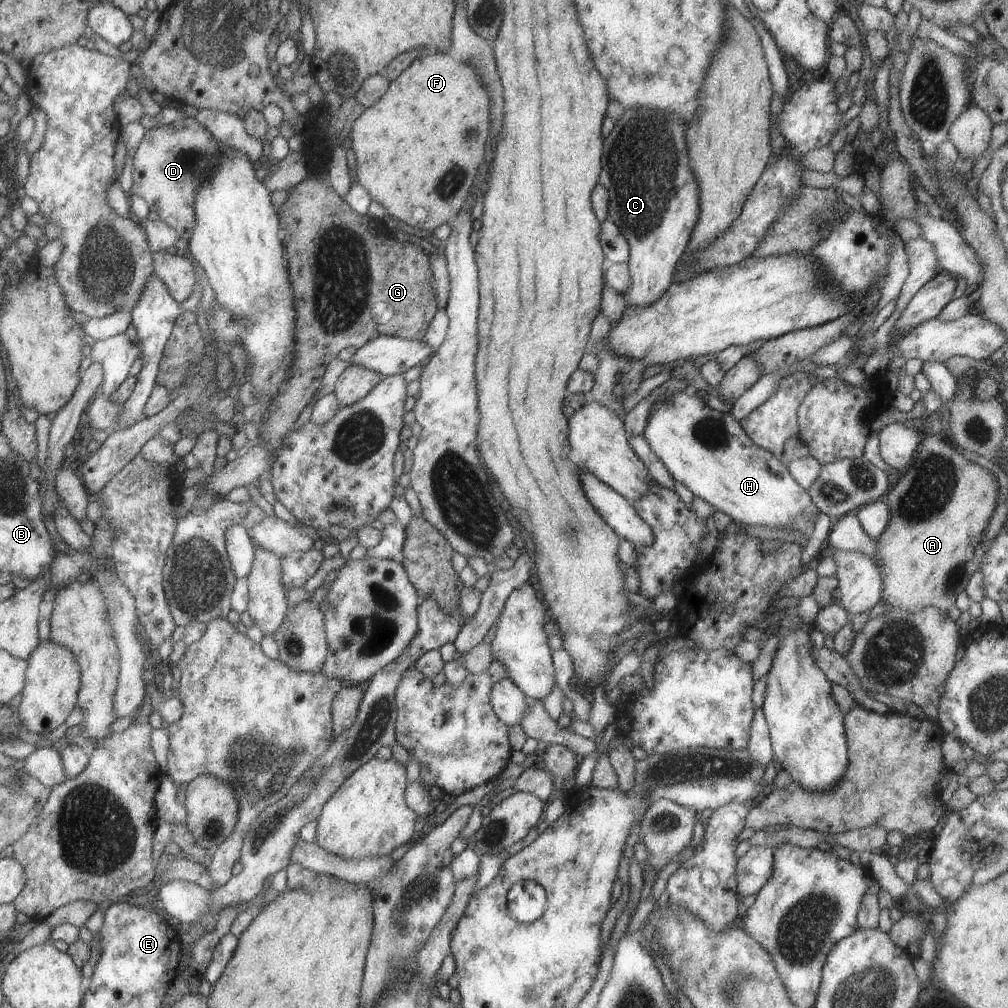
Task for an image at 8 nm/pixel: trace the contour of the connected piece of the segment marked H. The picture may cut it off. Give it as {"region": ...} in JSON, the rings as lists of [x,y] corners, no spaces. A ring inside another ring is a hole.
{"region":[[[684,388],[672,394],[666,402],[652,406],[643,435],[652,452],[666,465],[675,481],[684,484],[694,496],[700,496],[712,504],[716,511],[728,514],[732,522],[784,529],[792,526],[800,516],[816,521],[821,513],[812,502],[812,495],[796,482],[781,460],[766,449],[756,446],[731,412],[718,412],[710,408],[699,392]]]}

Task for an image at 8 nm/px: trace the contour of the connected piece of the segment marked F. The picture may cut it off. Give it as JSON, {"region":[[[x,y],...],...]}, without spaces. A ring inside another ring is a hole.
{"region":[[[436,52],[414,60],[390,90],[360,114],[349,132],[357,160],[358,181],[371,198],[382,204],[393,219],[429,232],[448,223],[466,204],[474,178],[484,162],[486,136],[490,130],[488,92],[480,86],[472,68],[454,58],[456,60]]]}

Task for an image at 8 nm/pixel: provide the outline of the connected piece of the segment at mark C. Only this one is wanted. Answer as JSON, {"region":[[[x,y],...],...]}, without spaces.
{"region":[[[626,110],[624,118],[618,120],[610,136],[604,140],[600,182],[604,182],[608,190],[608,219],[620,228],[620,233],[626,237],[630,247],[628,264],[632,286],[624,293],[627,306],[650,306],[666,294],[668,286],[675,282],[676,264],[690,244],[700,214],[700,186],[688,166],[682,122],[668,120],[664,112],[656,110]]]}

